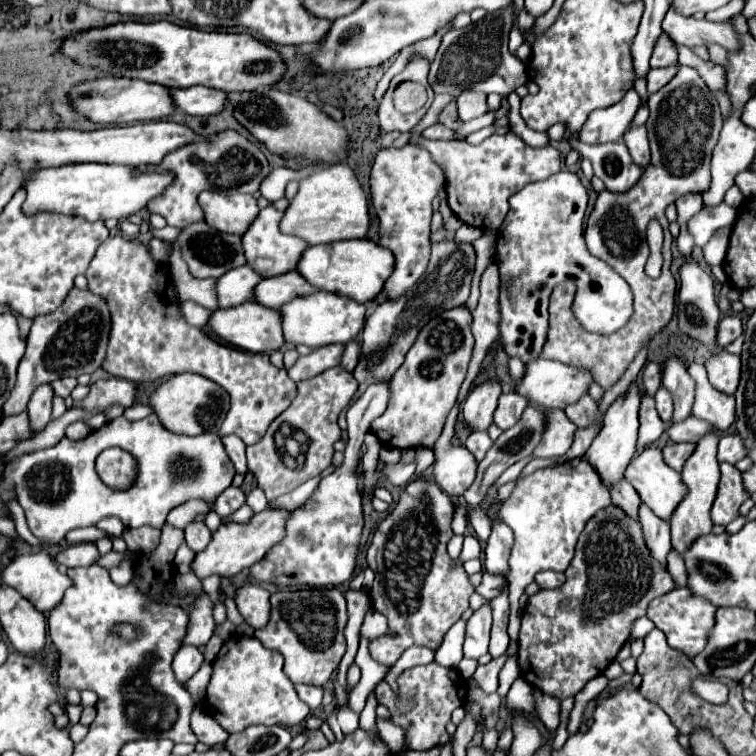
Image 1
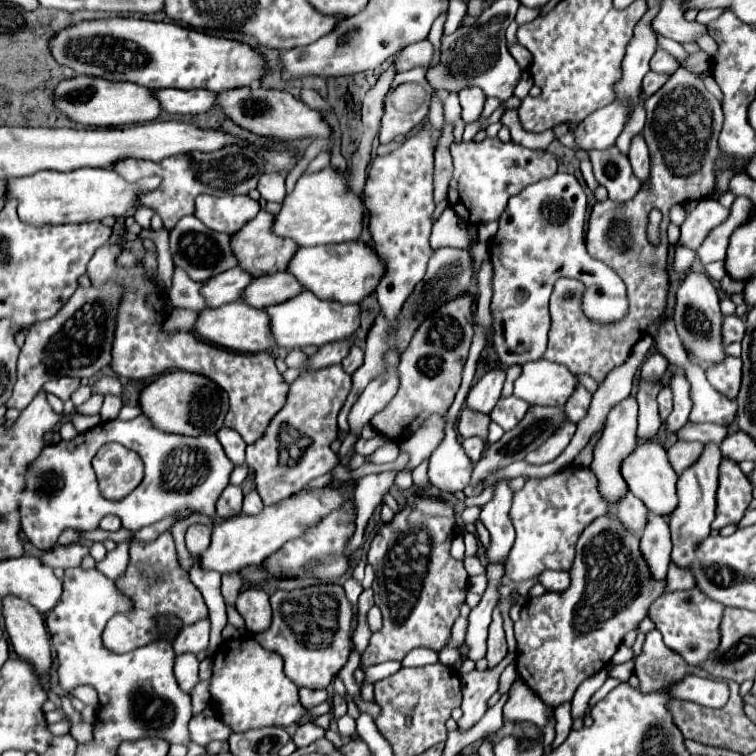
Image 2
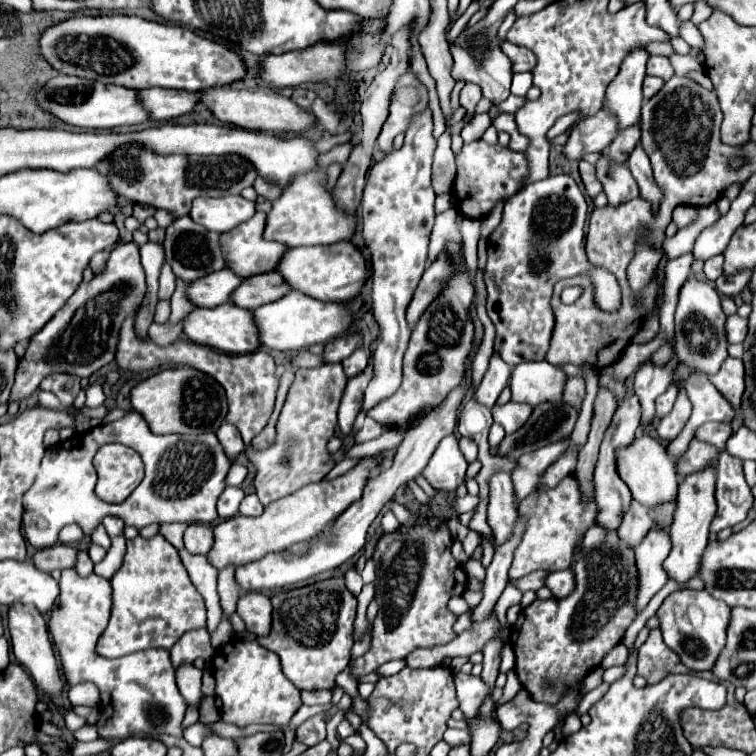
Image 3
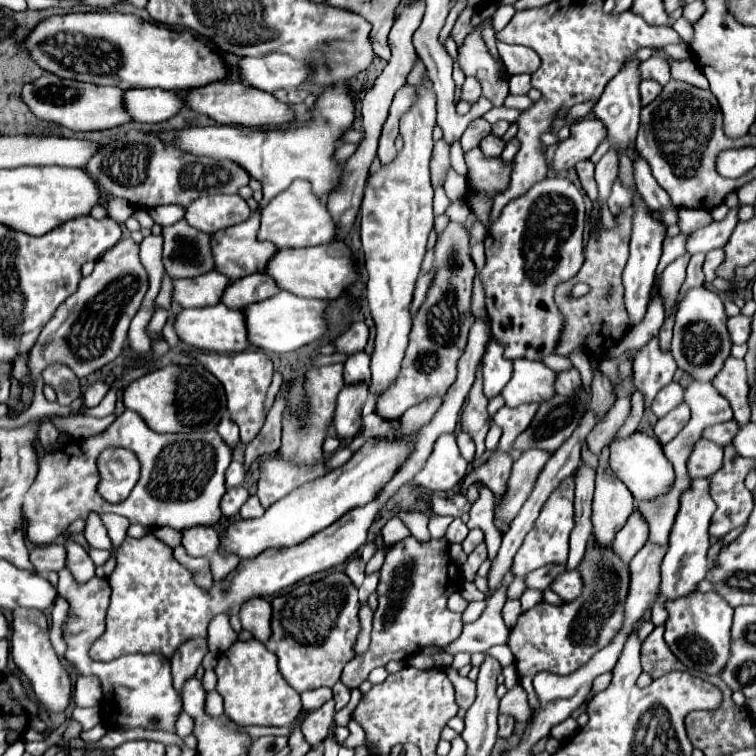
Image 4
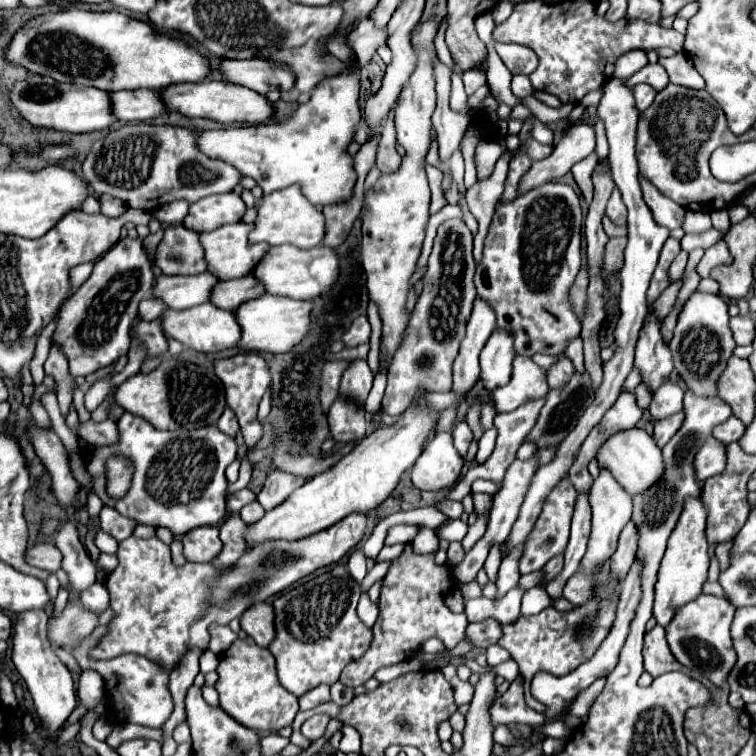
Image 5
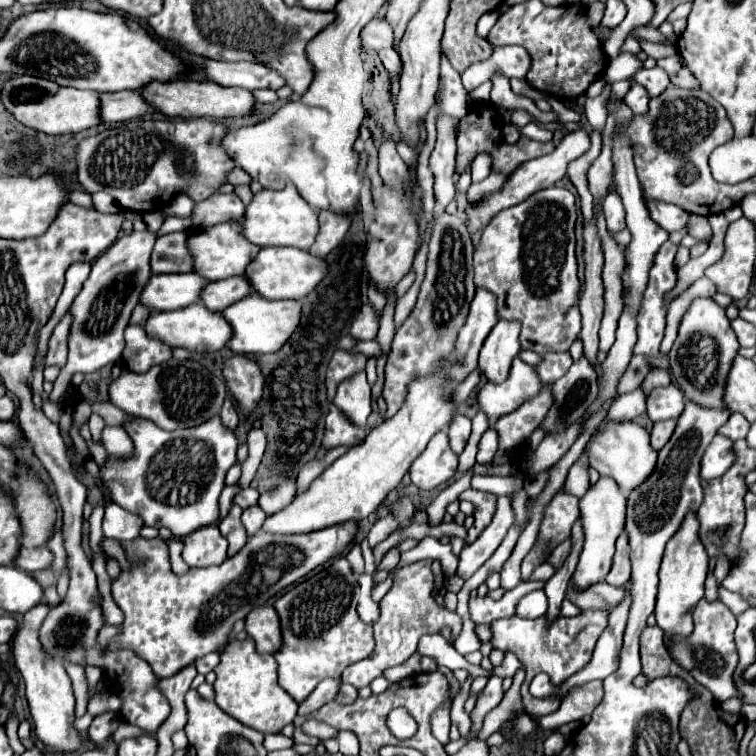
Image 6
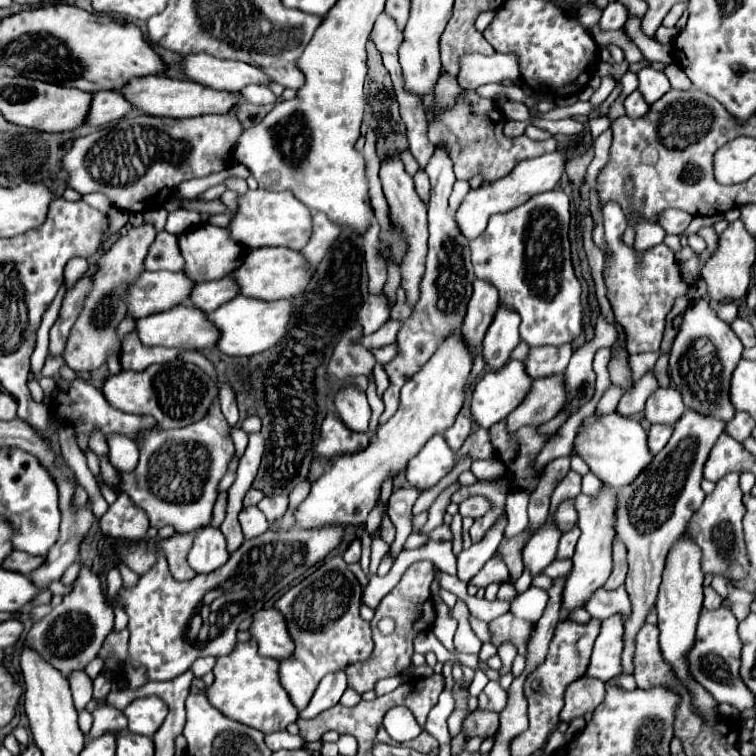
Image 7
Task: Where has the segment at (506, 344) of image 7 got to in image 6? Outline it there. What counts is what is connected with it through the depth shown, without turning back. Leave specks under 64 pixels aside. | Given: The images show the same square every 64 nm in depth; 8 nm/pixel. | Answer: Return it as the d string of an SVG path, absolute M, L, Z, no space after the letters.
M500 318L492 332L488 334L488 338L484 340L484 346L480 350L480 370L488 380L492 382L506 380L512 360L520 350L518 334L520 334L518 320L512 322Z

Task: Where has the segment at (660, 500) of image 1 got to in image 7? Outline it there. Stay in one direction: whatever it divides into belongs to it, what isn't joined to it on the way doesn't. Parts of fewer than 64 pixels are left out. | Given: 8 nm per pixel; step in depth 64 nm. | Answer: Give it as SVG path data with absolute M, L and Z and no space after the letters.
M618 412L610 414L590 414L584 418L576 438L574 438L574 452L584 458L584 462L590 466L590 472L602 480L602 484L608 484L616 492L630 484L652 460L652 454L646 446L646 432L640 426L636 418L622 416Z

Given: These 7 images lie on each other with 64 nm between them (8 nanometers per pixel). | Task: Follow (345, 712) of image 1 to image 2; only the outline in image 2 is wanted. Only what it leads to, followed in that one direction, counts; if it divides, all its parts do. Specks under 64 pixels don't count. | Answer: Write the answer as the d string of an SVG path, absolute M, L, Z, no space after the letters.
M346 714L346 716L342 716L338 722L338 732L342 734L342 736L352 736L354 732L356 732L356 722Z

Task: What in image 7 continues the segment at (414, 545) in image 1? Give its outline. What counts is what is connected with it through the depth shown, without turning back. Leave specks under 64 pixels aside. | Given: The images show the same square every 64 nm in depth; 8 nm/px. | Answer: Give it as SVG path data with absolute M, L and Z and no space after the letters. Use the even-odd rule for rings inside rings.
M416 562L404 572L404 576L398 582L398 586L384 596L384 600L380 602L384 610L380 610L380 604L378 604L376 614L374 614L374 618L370 622L372 638L374 638L374 650L372 650L372 654L370 654L370 658L366 662L350 664L346 668L348 686L354 688L358 694L374 690L378 680L390 678L390 676L400 676L410 666L410 656L414 652L414 648L412 648L414 636L418 632L422 632L422 630L432 628L432 622L436 618L436 610L434 610L434 604L432 604L432 598L430 598L430 584L432 584L432 580L434 580L434 566L432 566L432 562ZM386 616L396 622L396 628L394 628L392 634L380 634L380 630L376 626Z

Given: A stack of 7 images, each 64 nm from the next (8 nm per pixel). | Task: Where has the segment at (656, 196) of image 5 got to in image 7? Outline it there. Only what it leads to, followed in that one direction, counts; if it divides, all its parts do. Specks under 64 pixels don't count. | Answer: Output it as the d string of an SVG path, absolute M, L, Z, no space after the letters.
M666 210L662 216L660 216L660 226L666 230L666 234L682 234L688 224L690 224L692 216L688 212L682 212L682 210Z

